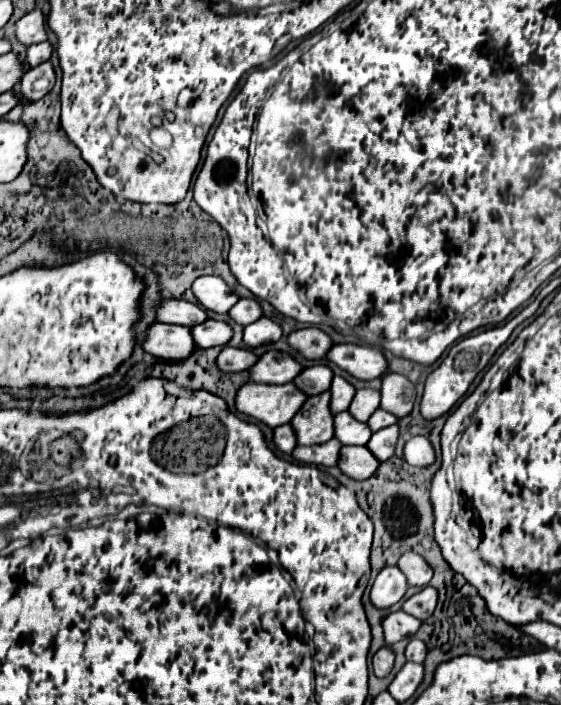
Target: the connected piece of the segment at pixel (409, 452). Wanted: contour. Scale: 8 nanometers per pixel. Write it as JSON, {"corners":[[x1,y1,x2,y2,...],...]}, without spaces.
{"corners":[[414,435,404,445,404,459,410,465,424,467,424,465,430,465,434,461,434,449,432,449,430,441,424,435]]}

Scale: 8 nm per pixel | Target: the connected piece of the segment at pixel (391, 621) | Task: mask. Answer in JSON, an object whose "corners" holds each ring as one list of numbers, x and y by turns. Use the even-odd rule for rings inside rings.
{"corners":[[394,611,394,613,390,613,390,615,384,619,384,623,382,623,386,647,390,647,392,643,400,641,400,639,406,637,406,635,408,635,408,637,414,635,414,633,418,631,420,623,422,623,420,619,408,615,408,613,404,613,404,611]]}

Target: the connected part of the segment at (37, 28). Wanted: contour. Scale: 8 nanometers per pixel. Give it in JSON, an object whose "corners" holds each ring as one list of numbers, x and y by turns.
{"corners":[[32,9,22,19,16,21,16,39,24,45,34,45,40,41,46,41,46,29,44,29,44,15,40,9]]}

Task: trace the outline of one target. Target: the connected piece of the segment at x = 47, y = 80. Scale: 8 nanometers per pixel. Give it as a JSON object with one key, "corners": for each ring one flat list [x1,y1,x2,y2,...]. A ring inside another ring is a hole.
{"corners":[[46,61,38,67,32,67,28,69,22,79,20,79,20,95,22,99,28,99,28,101,38,101,42,99,52,87,54,87,54,81,56,81,56,75,54,75,54,69,52,69,52,63]]}

